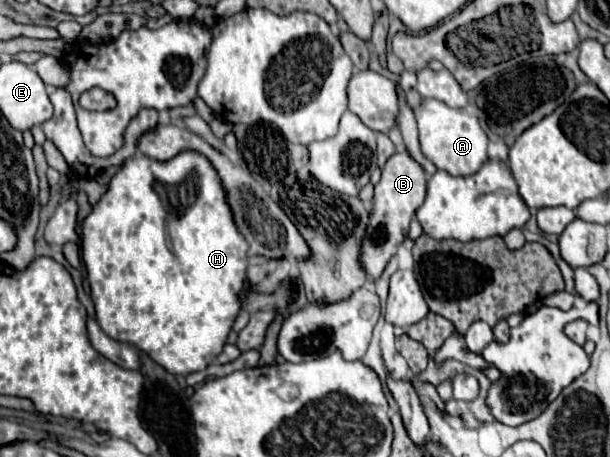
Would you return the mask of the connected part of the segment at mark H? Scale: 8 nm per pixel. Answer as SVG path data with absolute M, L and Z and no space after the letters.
M180 151L176 157L172 157L168 161L154 161L154 159L148 159L146 155L136 153L134 157L130 157L122 163L120 171L110 179L106 193L92 207L90 215L82 221L80 251L82 251L82 261L86 265L86 271L88 271L90 297L94 301L98 325L102 327L102 331L108 337L112 337L114 341L120 341L120 343L134 345L136 349L150 355L158 365L162 365L172 375L188 375L188 373L206 369L222 353L226 337L228 337L228 333L234 325L234 319L242 307L240 295L244 291L246 271L250 265L248 247L250 247L248 241L244 239L244 235L236 227L234 213L232 213L230 203L228 203L228 193L222 185L222 179L206 155L202 155L198 151Z

